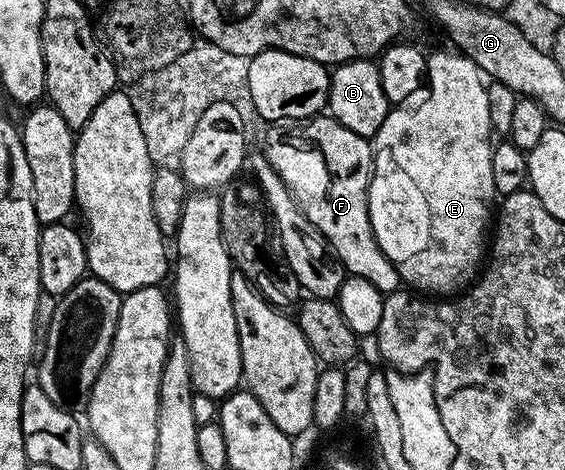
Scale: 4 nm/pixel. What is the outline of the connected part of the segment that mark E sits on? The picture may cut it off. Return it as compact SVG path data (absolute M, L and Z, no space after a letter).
M456 50L430 55L425 65L425 80L425 101L418 108L390 107L383 126L379 126L376 136L372 137L371 143L376 149L372 172L405 172L421 192L427 216L423 216L419 224L427 224L427 240L419 252L411 254L409 258L401 258L396 264L397 273L410 289L445 298L472 285L487 256L487 241L491 236L491 209L495 204L491 174L495 133L491 110L487 110L487 84L481 69L475 66L475 62L471 62L471 58L462 56Z

